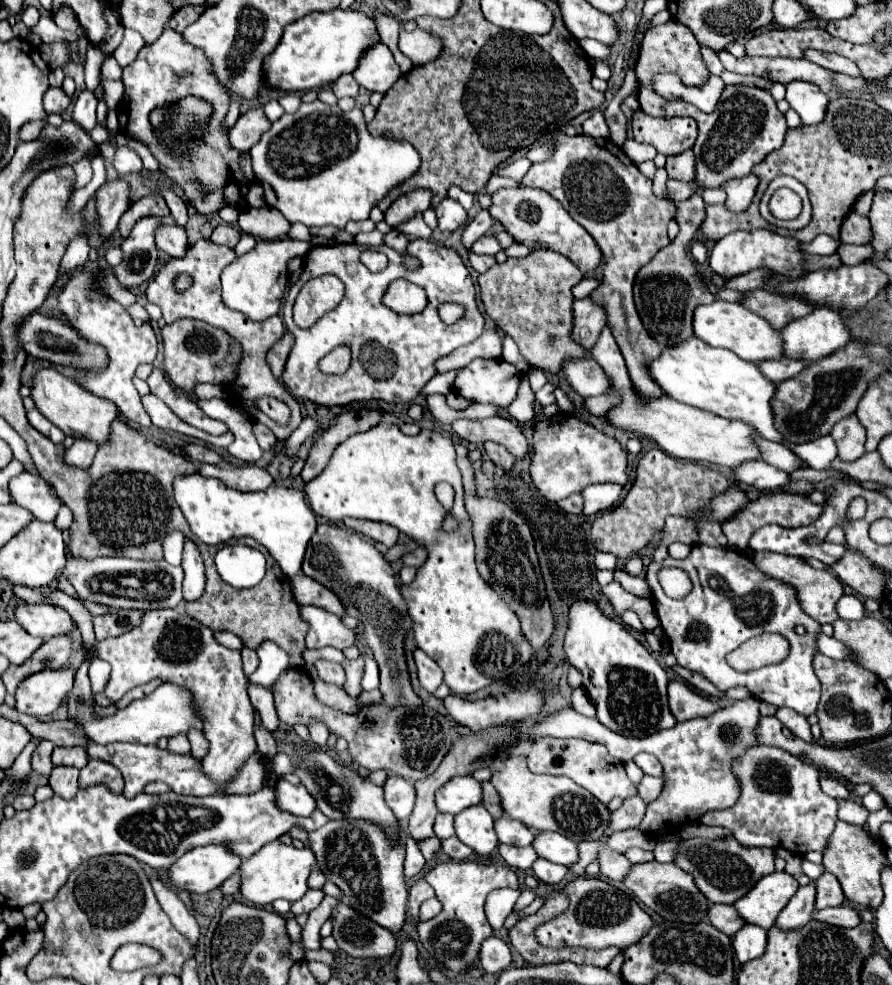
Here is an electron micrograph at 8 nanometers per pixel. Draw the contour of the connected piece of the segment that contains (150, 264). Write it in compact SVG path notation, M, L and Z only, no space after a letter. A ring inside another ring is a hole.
M152 216L142 218L132 228L130 236L122 242L120 248L124 252L124 260L114 268L114 274L124 288L140 286L154 274L156 260L158 260L154 234L160 226L162 222L158 218L152 218Z

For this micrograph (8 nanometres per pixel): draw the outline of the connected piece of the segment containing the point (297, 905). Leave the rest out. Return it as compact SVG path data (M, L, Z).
M308 890L300 900L296 900L296 902L292 902L292 914L294 916L298 916L298 914L308 914L308 912L312 912L320 902L322 902L322 898L324 898L324 892L322 890Z

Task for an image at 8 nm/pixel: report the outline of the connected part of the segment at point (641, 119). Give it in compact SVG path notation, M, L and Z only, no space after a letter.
M636 110L632 116L632 134L636 142L652 144L664 156L672 156L694 146L696 120L694 118L654 118L642 110Z

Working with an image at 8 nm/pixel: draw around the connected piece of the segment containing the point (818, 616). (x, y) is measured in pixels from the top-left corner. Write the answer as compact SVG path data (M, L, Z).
M754 552L753 562L760 569L760 572L764 572L766 576L770 576L774 580L780 580L784 584L790 584L796 590L796 596L798 596L798 602L800 602L802 610L808 616L812 616L816 622L820 622L820 624L834 624L838 620L838 614L836 614L834 606L840 600L840 596L844 594L844 586L840 584L840 580L832 572L828 572L828 570L814 570L802 558L775 552Z

